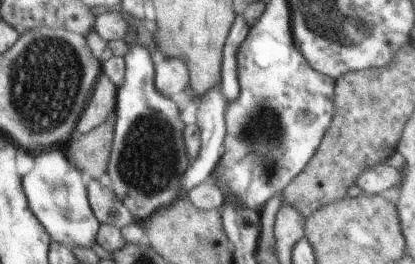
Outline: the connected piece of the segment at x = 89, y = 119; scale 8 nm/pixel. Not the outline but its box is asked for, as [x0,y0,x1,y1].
[73,71,116,138]

